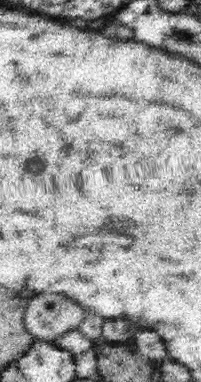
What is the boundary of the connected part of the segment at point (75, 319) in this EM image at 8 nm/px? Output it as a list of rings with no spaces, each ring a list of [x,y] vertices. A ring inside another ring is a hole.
[[[35,294],[28,299],[24,326],[36,340],[53,343],[59,335],[78,329],[87,310],[61,294]]]

